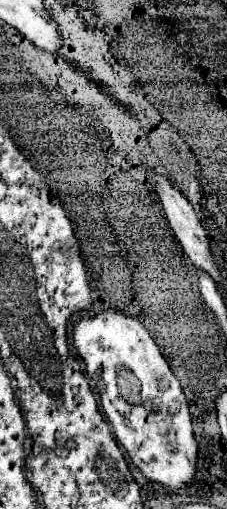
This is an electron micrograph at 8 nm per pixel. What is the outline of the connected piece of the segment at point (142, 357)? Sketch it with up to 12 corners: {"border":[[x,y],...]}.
{"border":[[102,309],[72,343],[116,439],[170,489],[198,445],[148,329]]}

